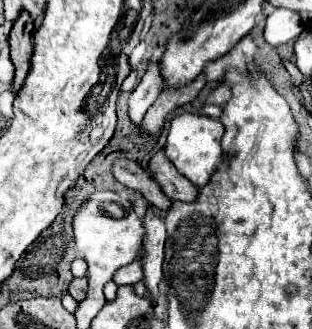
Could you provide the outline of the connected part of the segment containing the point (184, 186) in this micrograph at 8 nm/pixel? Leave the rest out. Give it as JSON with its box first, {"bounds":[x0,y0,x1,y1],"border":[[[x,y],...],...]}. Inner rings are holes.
{"bounds":[145,150,197,200],"border":[[[159,150],[159,152],[155,152],[151,158],[149,158],[149,162],[147,162],[147,166],[145,166],[145,170],[149,172],[149,176],[159,184],[159,188],[163,190],[163,194],[165,196],[169,196],[169,198],[173,198],[173,200],[195,200],[195,196],[197,196],[197,186],[195,184],[191,184],[183,174],[179,174],[177,172],[177,168],[165,158],[165,154]]]}

